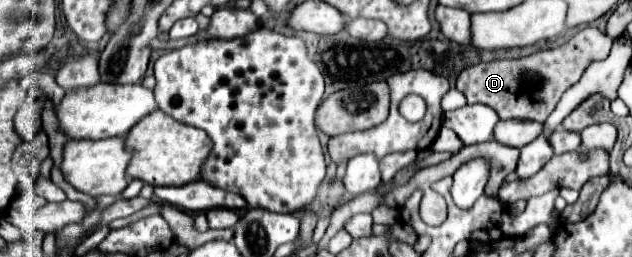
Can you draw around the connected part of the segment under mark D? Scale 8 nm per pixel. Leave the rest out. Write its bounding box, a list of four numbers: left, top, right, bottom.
[457,26,613,122]

